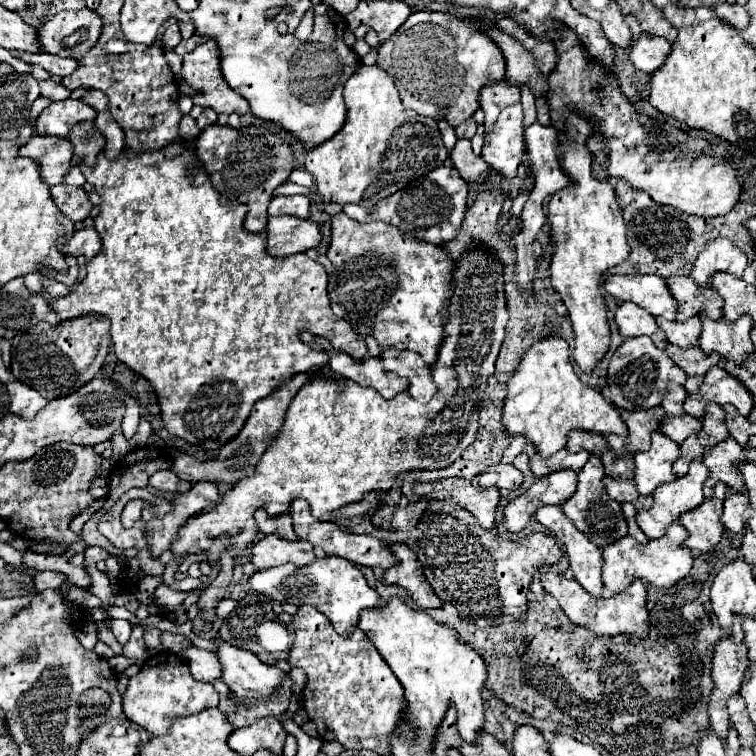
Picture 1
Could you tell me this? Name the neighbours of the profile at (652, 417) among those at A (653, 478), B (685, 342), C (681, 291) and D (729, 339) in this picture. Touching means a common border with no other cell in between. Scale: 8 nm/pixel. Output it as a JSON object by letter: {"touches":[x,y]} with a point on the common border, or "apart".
{"A":{"touches":[650,443]},"B":"apart","C":"apart","D":"apart"}

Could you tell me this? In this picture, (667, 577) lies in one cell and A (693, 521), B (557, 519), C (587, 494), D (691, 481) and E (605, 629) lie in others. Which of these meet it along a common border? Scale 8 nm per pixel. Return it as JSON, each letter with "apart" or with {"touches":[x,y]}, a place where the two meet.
{"A":{"touches":[687,537]},"B":{"touches":[601,570]},"C":{"touches":[614,542]},"D":{"touches":[666,531]},"E":{"touches":[628,586]}}

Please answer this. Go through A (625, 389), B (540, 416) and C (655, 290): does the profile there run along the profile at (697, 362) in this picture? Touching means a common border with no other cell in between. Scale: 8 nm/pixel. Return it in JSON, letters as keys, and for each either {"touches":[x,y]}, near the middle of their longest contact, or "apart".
{"A":{"touches":[677,365]},"B":"apart","C":"apart"}

